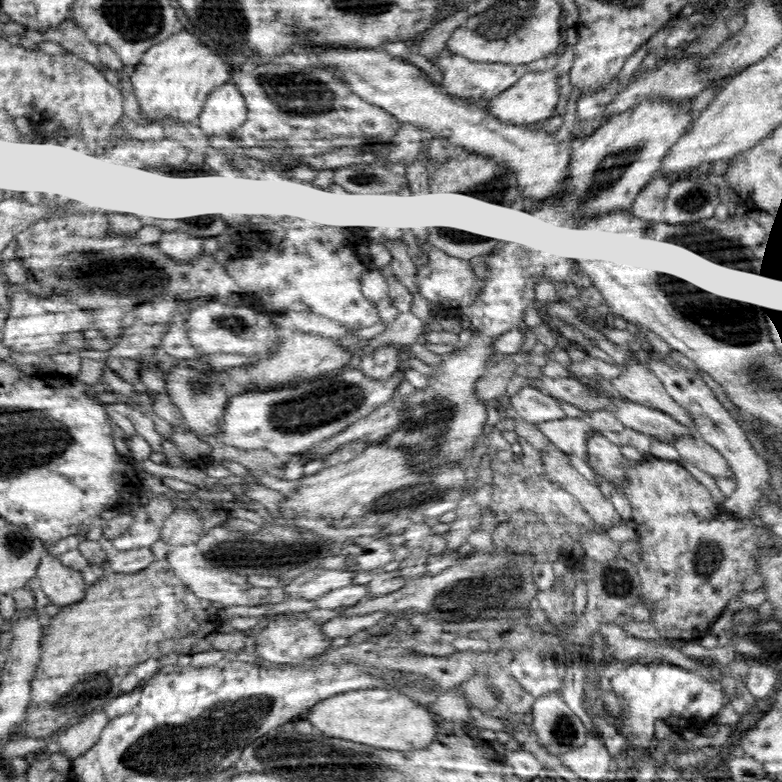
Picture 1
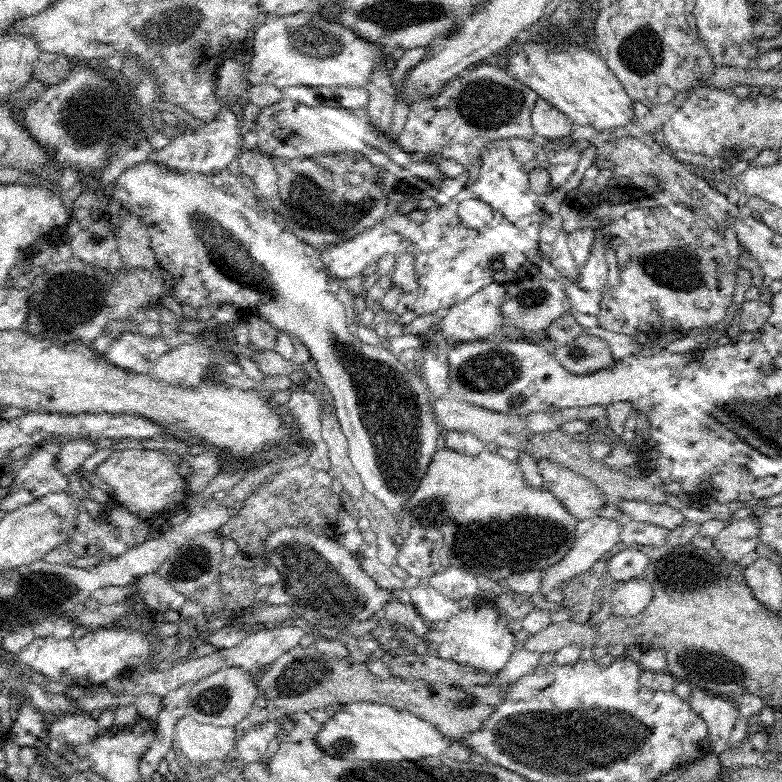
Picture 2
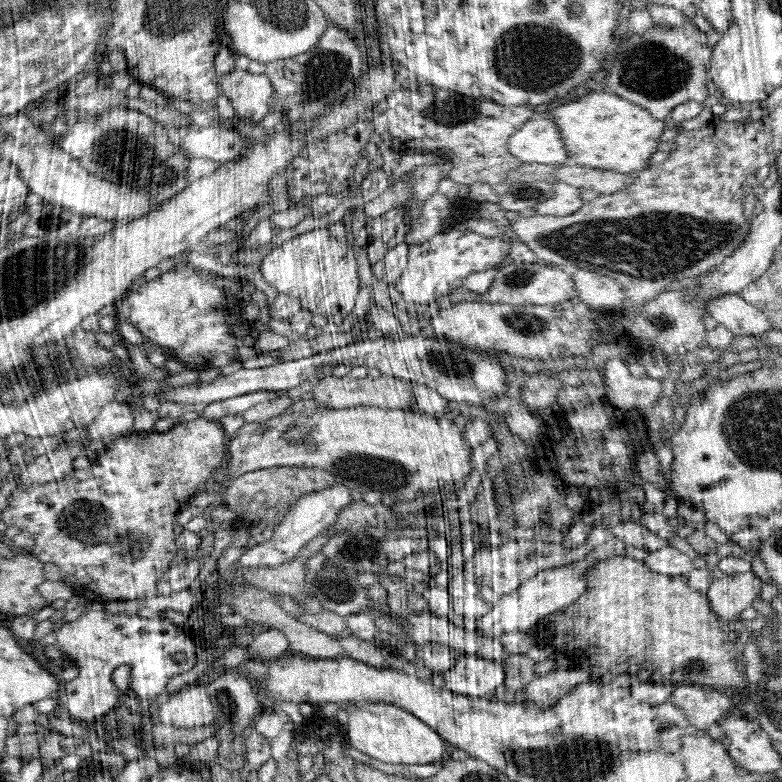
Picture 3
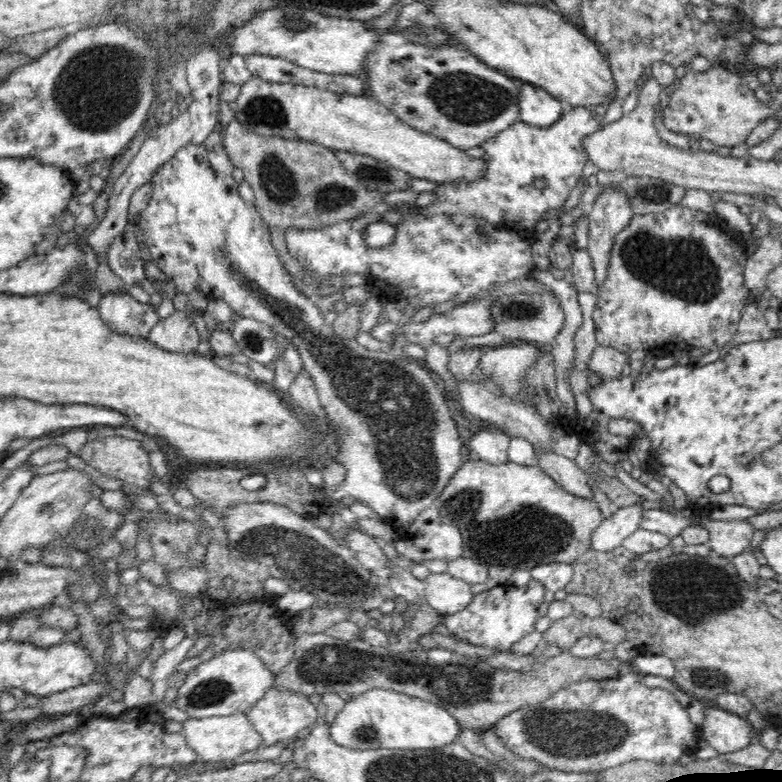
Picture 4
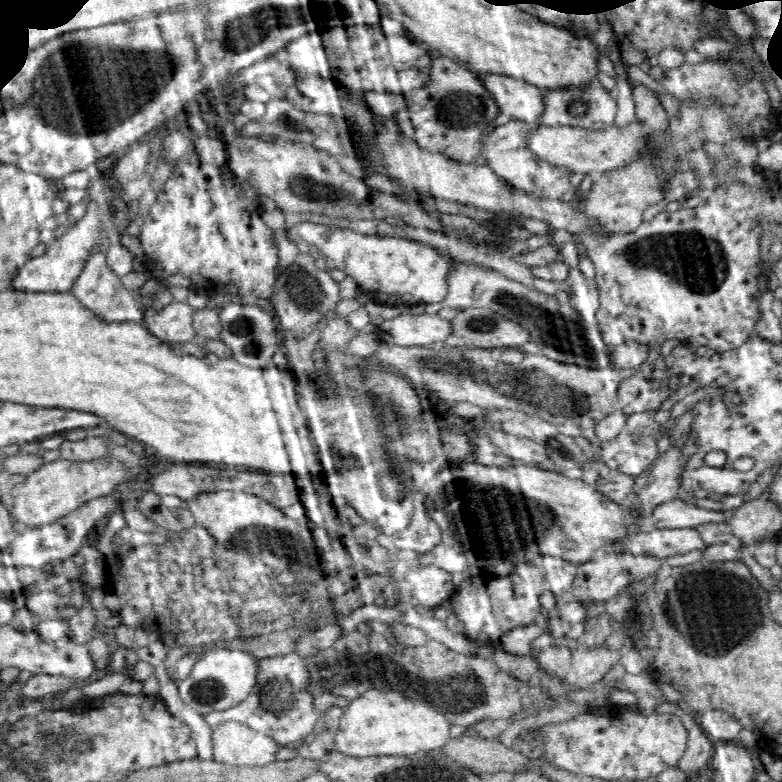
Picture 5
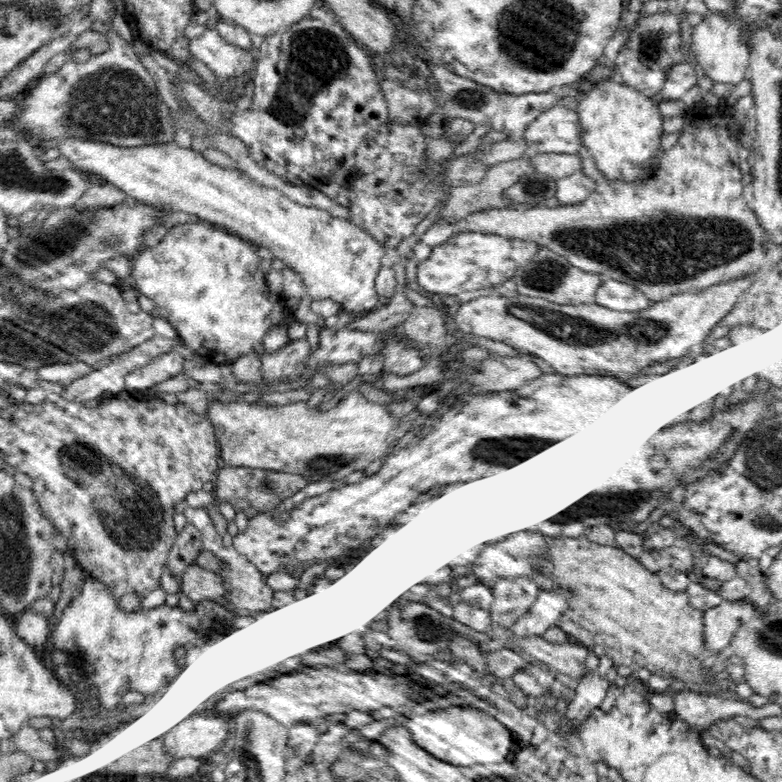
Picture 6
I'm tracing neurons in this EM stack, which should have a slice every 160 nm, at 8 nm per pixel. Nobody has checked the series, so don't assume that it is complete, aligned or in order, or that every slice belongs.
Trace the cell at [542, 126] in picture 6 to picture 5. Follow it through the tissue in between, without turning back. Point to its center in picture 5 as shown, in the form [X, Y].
[519, 101]

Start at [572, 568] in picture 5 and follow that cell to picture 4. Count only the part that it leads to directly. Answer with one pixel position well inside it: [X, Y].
[554, 577]

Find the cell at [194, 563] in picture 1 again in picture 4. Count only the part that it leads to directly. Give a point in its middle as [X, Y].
[611, 533]

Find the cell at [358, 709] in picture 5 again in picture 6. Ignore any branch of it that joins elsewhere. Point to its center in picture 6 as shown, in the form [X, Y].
[463, 736]

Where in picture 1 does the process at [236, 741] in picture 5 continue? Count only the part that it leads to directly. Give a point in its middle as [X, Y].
[593, 760]

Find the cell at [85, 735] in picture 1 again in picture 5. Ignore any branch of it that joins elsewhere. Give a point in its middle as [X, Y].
[733, 766]

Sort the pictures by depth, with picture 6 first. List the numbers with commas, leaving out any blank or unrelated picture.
6, 3, 1, 2, 4, 5

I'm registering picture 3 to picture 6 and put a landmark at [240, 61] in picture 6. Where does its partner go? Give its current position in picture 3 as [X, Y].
[248, 87]

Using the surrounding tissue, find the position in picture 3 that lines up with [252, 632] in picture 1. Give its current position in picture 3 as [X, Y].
[508, 652]

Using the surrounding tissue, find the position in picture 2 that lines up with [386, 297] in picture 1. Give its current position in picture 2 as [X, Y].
[418, 279]

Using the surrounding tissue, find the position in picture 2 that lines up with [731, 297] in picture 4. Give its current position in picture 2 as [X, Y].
[730, 287]

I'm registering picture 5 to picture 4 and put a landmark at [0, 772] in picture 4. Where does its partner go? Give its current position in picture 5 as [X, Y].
[14, 751]

